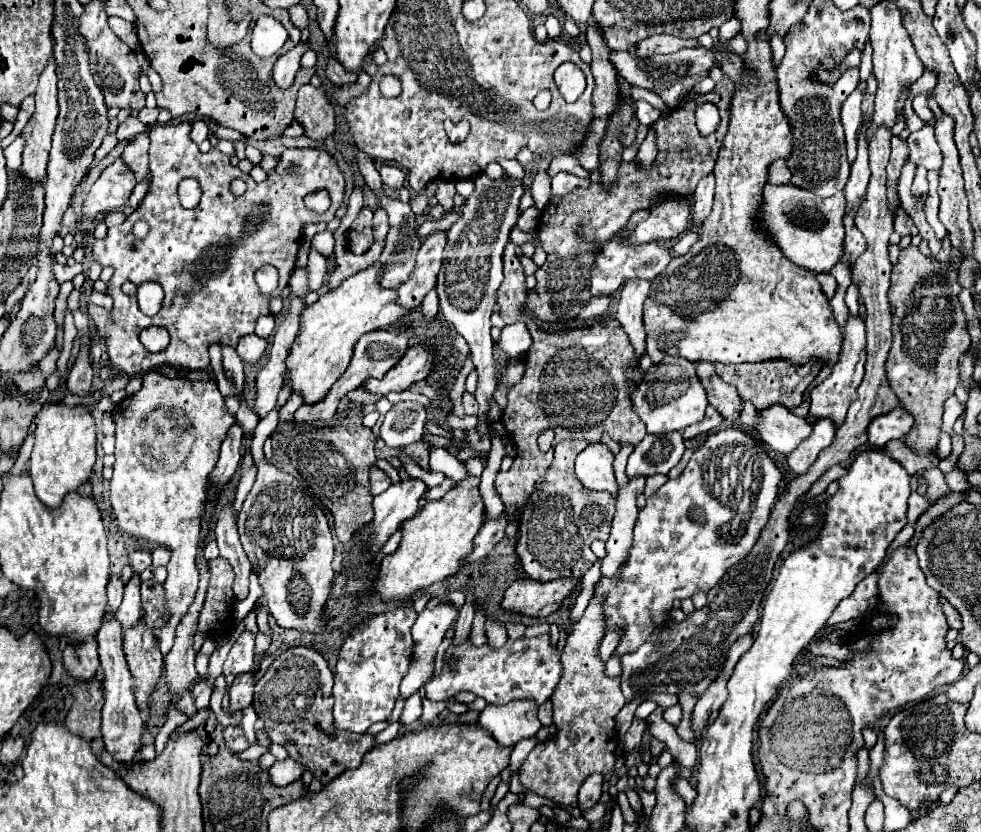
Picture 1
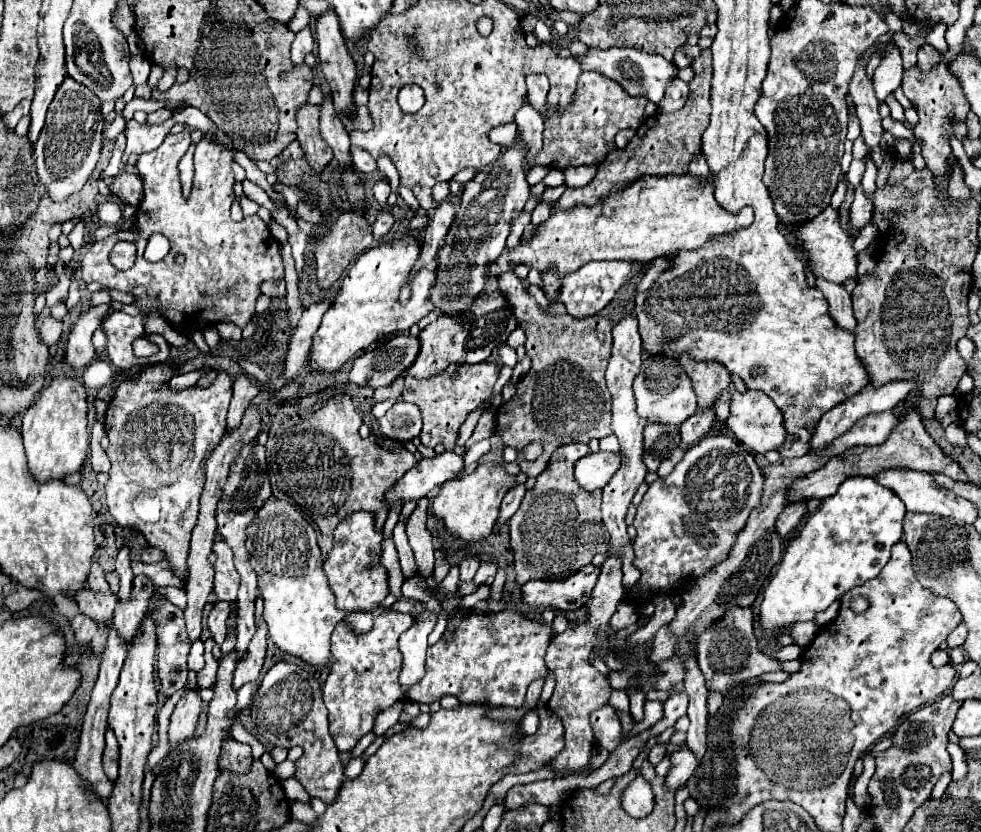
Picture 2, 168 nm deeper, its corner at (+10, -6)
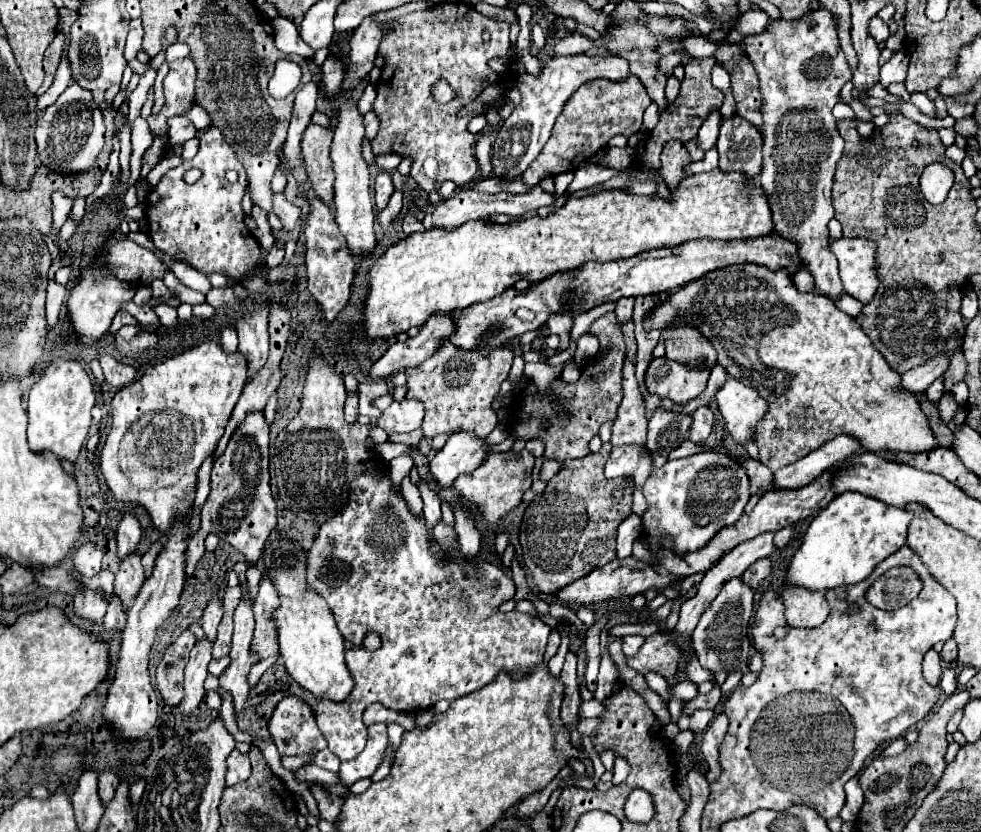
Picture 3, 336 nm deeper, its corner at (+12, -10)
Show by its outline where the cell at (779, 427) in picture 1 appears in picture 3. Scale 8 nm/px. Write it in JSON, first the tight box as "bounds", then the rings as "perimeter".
{"bounds":[716,376,768,444],"perimeter":[[[732,376],[716,394],[718,410],[726,422],[726,430],[738,444],[756,442],[756,424],[766,416],[768,404],[758,396],[758,392]]]}

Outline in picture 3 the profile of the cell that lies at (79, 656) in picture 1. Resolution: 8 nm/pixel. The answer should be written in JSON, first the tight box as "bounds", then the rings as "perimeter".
{"bounds":[74,586,108,624],"perimeter":[[[84,586],[80,592],[74,594],[74,612],[78,618],[84,618],[92,624],[100,624],[106,614],[108,602],[102,598],[102,592],[94,592]]]}

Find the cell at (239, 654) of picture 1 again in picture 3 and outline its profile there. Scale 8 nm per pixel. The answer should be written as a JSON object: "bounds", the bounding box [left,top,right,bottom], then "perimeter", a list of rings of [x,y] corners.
{"bounds":[186,412,276,578],"perimeter":[[[250,412],[244,424],[232,434],[226,452],[216,460],[212,468],[212,490],[202,508],[202,528],[188,542],[186,548],[186,576],[190,578],[204,552],[204,538],[216,532],[225,542],[231,544],[250,566],[260,560],[264,542],[276,526],[276,502],[270,494],[268,474],[268,424],[260,412]]]}

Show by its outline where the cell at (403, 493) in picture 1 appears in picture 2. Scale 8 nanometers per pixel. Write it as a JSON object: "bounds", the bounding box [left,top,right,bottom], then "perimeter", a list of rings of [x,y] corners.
{"bounds":[386,452,464,504],"perimeter":[[[442,452],[434,458],[424,458],[414,468],[410,468],[402,480],[388,492],[386,502],[392,504],[394,500],[420,500],[432,488],[442,486],[448,480],[454,480],[464,470],[464,456],[456,452]]]}

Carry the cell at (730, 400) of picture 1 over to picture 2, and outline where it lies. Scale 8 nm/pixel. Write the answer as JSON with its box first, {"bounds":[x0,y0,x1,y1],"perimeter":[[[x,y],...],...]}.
{"bounds":[678,356,730,408],"perimeter":[[[678,356],[678,360],[692,380],[698,396],[698,408],[714,406],[716,396],[730,384],[730,372],[726,370],[726,366],[714,360],[698,362],[692,356]]]}

